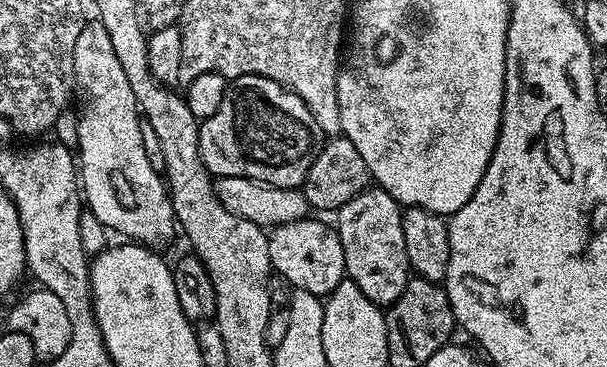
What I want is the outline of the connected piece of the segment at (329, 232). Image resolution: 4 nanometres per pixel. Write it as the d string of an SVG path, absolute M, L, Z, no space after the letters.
M311 219L274 225L267 237L269 258L272 269L292 289L326 298L346 277L345 250L341 250L341 238L332 225L330 228L323 220Z

